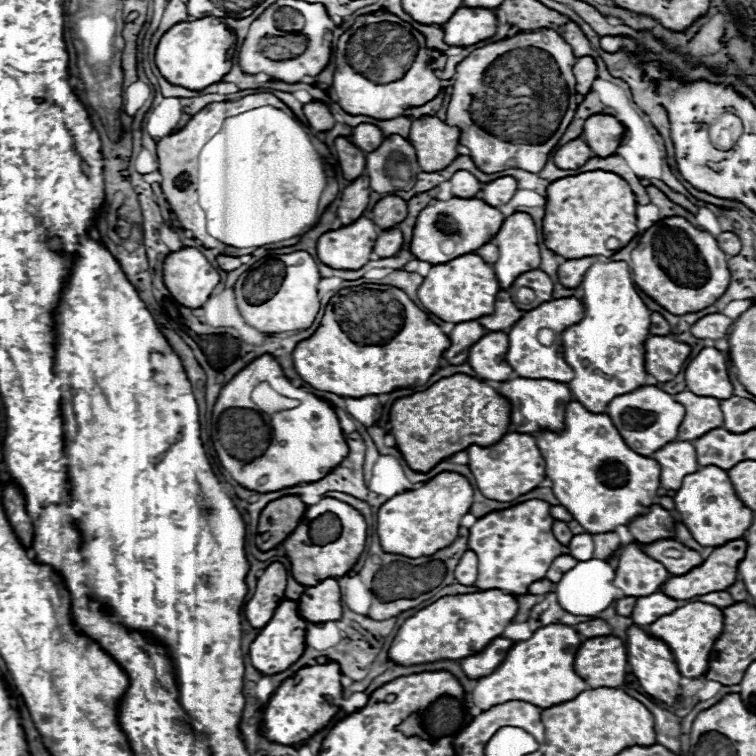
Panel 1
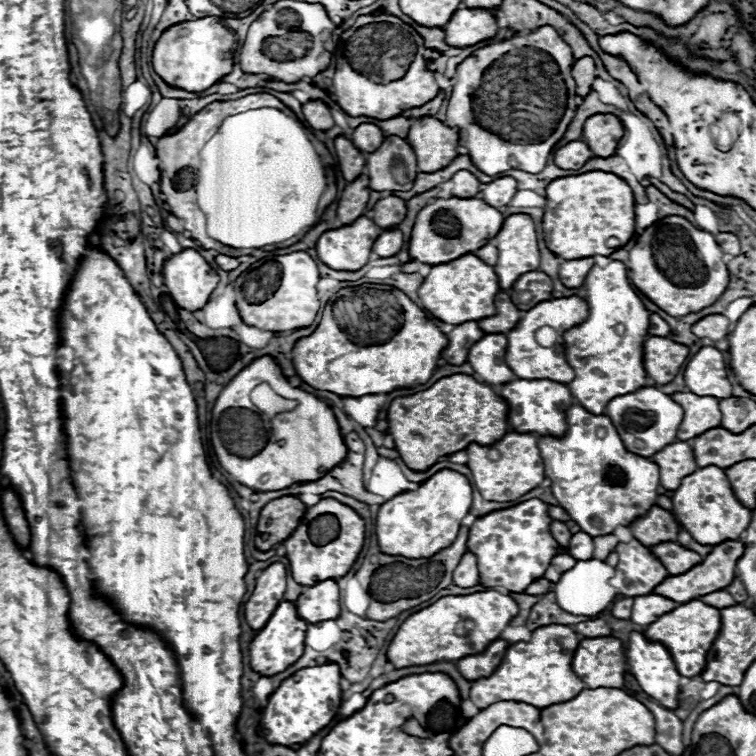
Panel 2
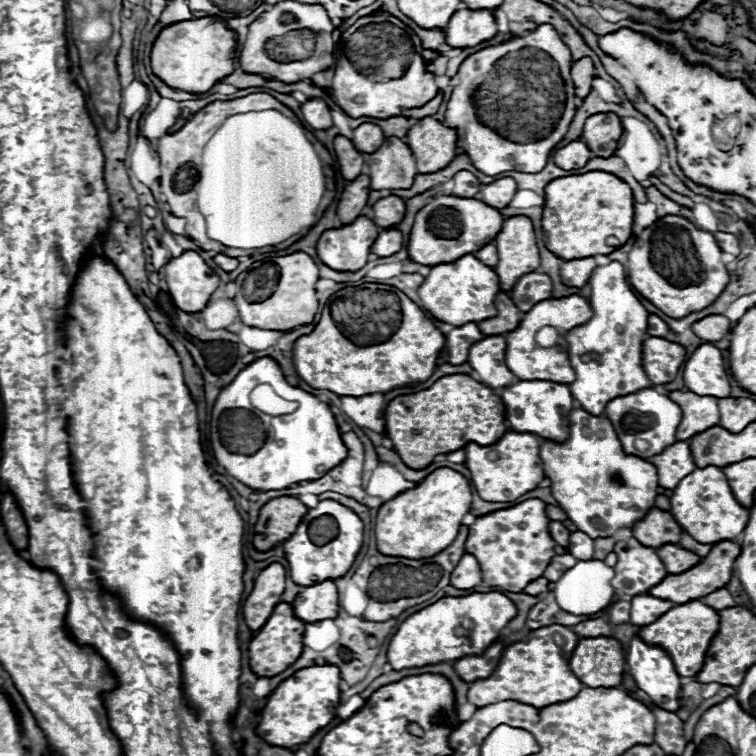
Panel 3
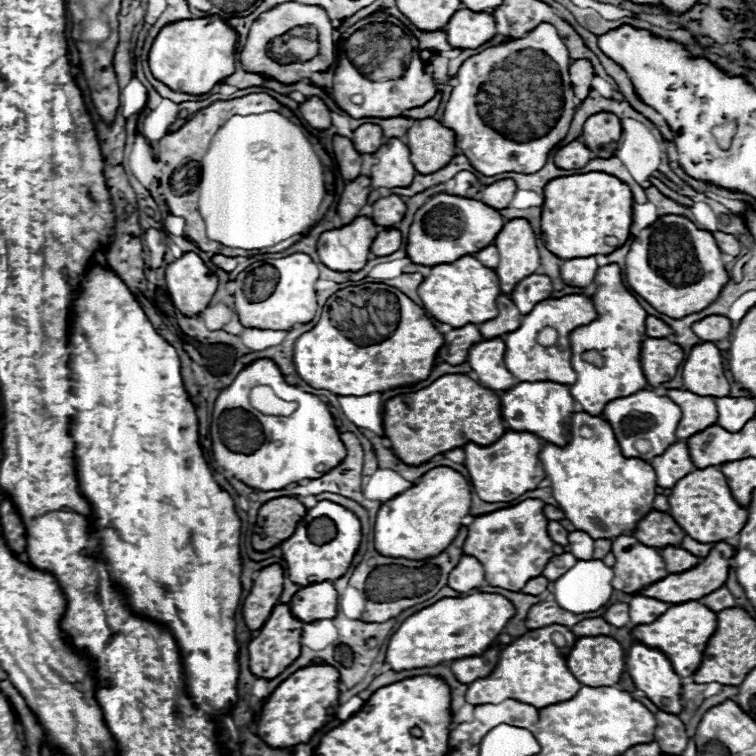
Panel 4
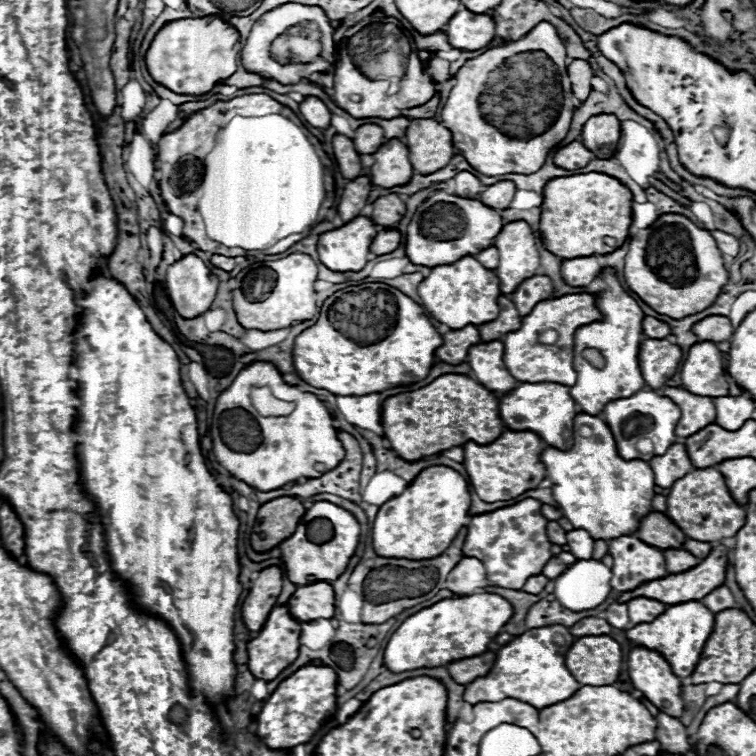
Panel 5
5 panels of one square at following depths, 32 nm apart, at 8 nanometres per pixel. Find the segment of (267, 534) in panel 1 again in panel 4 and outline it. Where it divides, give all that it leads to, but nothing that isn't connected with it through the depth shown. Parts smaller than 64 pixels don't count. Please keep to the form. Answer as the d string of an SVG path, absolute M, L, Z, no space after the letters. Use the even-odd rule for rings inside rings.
M282 496L266 502L260 512L258 520L254 524L254 536L252 546L258 552L266 552L280 544L282 540L290 538L304 518L306 508L300 500L292 496Z

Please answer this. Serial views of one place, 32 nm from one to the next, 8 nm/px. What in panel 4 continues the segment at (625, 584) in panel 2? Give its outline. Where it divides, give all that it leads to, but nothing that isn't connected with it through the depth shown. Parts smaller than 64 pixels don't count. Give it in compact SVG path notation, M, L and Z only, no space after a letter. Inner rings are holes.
M634 536L616 538L612 544L612 554L616 556L612 588L624 594L636 594L652 582L668 576L658 550L644 546Z

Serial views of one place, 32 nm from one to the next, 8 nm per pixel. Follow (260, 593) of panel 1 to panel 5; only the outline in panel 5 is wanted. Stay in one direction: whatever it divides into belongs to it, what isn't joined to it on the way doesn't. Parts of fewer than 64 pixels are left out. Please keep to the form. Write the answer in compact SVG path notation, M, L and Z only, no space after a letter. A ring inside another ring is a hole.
M268 566L260 570L258 578L252 582L250 594L242 604L242 618L248 630L258 632L264 626L282 592L282 576L284 574L278 566Z

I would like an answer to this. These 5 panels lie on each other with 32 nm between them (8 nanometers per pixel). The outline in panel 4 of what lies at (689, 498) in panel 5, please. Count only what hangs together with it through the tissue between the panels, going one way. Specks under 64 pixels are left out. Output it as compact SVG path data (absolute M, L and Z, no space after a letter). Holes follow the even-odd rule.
M716 466L696 468L688 476L676 482L672 494L668 496L670 510L668 514L676 520L676 524L694 540L704 544L716 544L726 538L738 536L748 520L748 510L740 506L724 478L724 474Z

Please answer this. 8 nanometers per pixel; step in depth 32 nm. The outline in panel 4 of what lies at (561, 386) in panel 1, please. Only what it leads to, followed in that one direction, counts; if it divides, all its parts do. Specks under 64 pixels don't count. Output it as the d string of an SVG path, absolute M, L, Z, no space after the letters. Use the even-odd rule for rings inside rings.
M518 382L508 390L496 392L502 402L502 416L508 428L532 432L546 442L566 446L570 442L570 416L574 414L574 398L566 384L556 382Z

